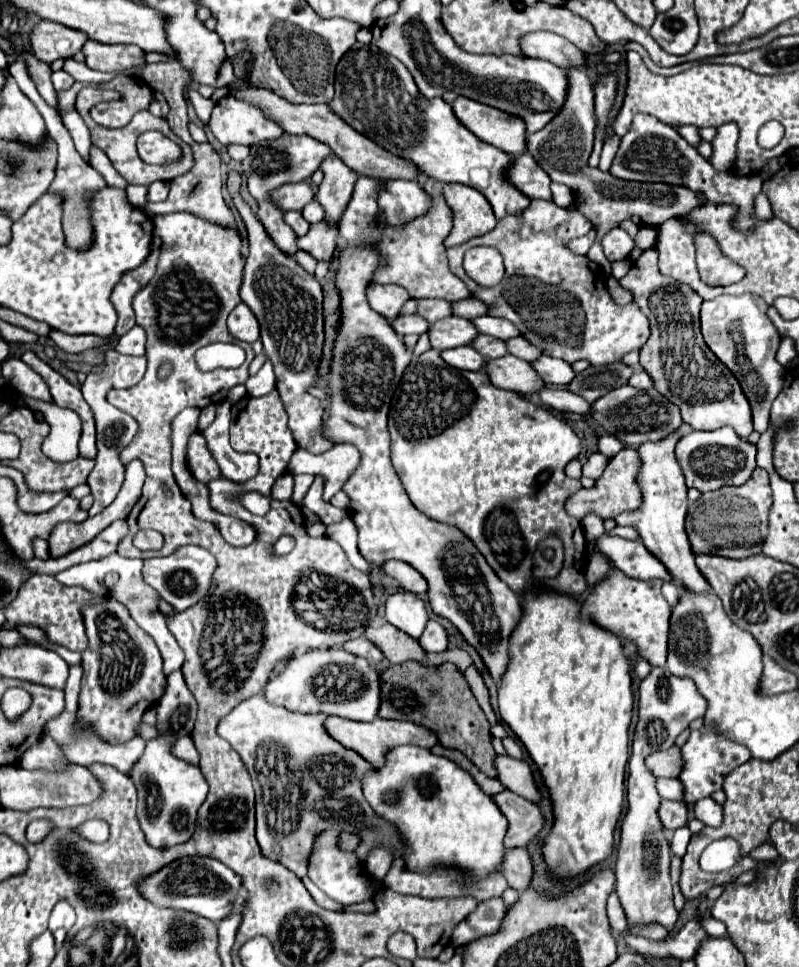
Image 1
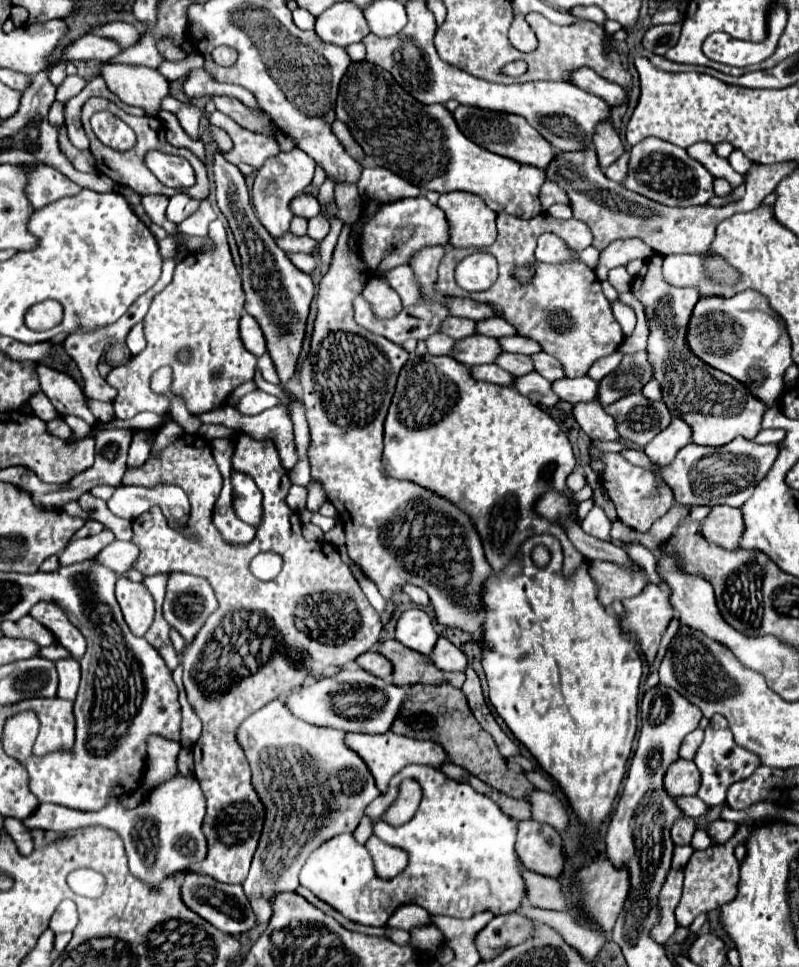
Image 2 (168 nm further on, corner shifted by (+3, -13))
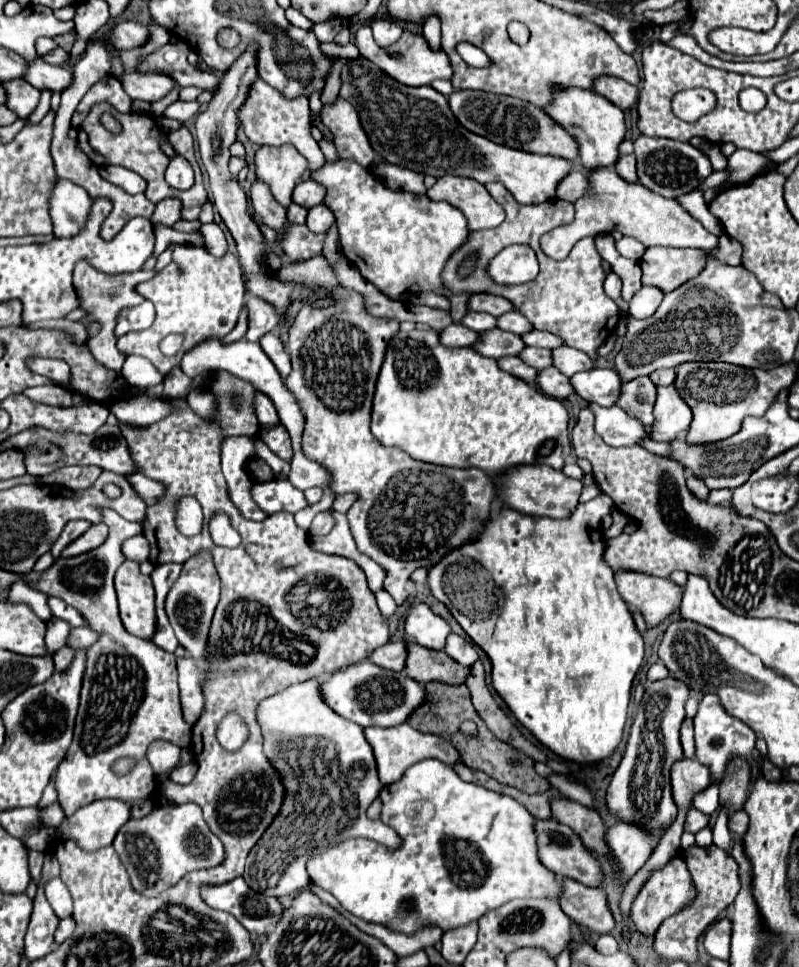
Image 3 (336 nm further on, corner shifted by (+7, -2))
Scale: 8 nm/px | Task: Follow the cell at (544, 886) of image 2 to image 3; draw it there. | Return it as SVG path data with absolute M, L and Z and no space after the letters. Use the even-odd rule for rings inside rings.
M564 878L556 902L560 902L568 918L596 934L608 934L614 928L614 918L606 906L606 894L598 888L588 888L576 880Z

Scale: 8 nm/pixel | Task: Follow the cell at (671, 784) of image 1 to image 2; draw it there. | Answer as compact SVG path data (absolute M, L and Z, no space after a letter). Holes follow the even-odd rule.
M682 797L682 799L678 799L678 807L682 811L686 811L688 817L694 817L694 819L710 813L710 807L698 797Z

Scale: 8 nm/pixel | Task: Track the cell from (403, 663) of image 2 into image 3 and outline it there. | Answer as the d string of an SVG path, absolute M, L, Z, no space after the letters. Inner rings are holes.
M406 640L406 648L408 648L408 656L406 656L404 672L420 684L426 684L432 680L446 682L446 684L464 684L470 672L470 668L458 664L444 652L428 650L408 640Z

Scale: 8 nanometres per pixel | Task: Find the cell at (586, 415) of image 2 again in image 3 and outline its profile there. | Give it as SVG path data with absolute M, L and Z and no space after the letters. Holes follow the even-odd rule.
M594 402L588 404L594 418L596 418L596 432L606 440L610 446L634 446L638 440L648 436L642 422L636 418L630 418L622 408L618 406L594 406Z

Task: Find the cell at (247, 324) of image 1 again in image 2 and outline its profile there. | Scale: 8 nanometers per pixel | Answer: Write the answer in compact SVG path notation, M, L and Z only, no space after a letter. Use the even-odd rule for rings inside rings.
M248 313L240 321L240 335L242 335L242 341L244 341L244 345L246 345L246 349L250 353L254 353L256 357L260 357L262 353L266 353L264 333L262 333L260 325L256 323L256 319L250 317Z

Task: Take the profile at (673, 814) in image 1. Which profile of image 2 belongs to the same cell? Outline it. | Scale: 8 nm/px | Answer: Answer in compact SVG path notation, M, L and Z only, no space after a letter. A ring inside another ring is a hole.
M686 817L682 821L676 821L674 829L672 829L674 845L688 845L692 835L694 835L694 831L696 831L696 823L690 817Z

